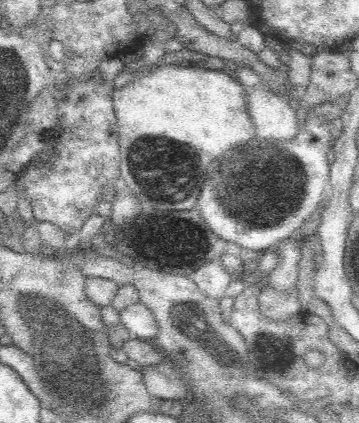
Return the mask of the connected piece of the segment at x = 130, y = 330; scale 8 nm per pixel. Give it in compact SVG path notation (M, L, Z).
M140 302L122 310L118 322L126 330L126 336L132 340L152 340L158 334L158 322L152 310Z

